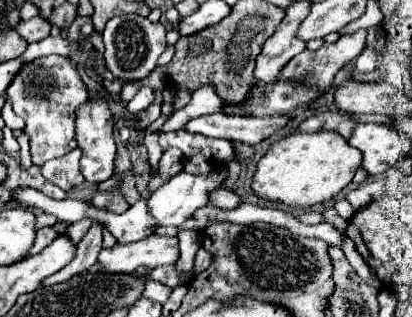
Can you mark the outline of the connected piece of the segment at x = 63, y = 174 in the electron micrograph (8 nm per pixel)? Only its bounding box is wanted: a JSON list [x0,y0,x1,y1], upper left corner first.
[41,150,83,190]

